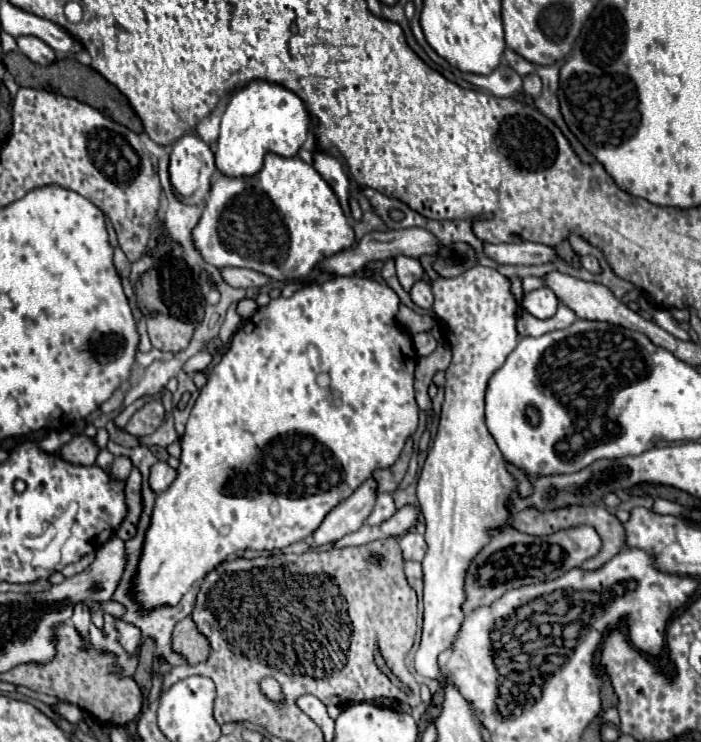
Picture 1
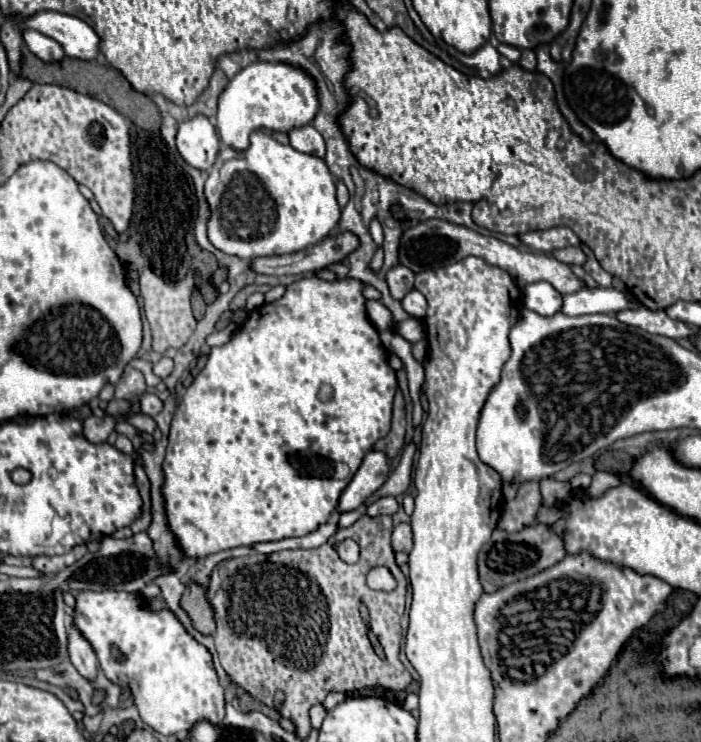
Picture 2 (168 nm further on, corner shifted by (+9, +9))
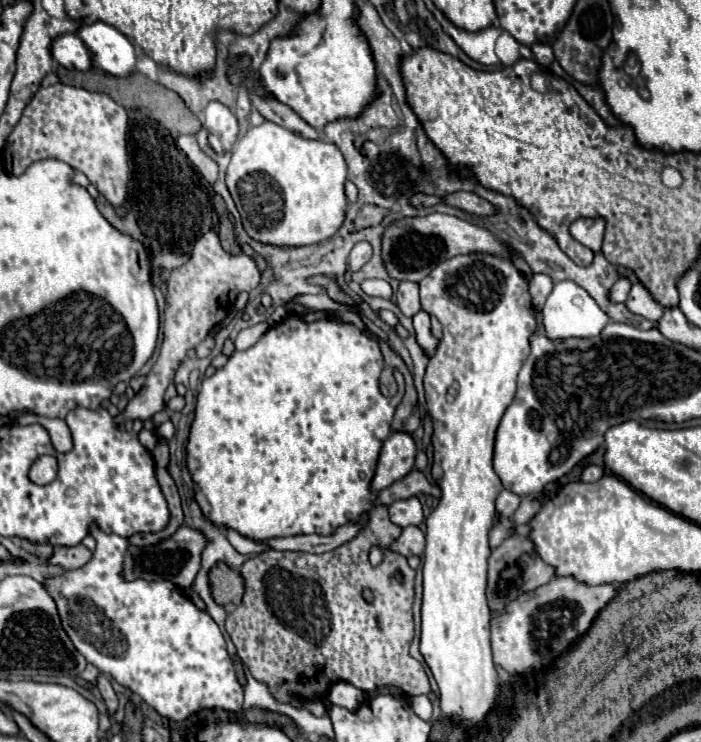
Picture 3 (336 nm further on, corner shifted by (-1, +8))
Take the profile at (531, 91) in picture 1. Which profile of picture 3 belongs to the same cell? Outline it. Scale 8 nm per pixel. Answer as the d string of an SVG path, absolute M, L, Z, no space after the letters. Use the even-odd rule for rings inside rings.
M534 43L530 49L532 49L532 53L534 53L534 59L536 59L542 67L548 67L548 65L554 61L554 53L552 53L552 47L550 47L550 45Z

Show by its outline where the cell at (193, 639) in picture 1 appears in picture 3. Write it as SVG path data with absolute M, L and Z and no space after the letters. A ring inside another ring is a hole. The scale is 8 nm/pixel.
M218 561L210 571L210 581L214 585L212 595L220 605L242 601L244 577L240 575L240 571L228 567L224 561Z

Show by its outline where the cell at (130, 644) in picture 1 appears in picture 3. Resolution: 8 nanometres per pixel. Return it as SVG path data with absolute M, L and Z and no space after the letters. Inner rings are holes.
M98 531L98 557L80 567L66 569L60 577L48 577L44 587L56 601L60 621L74 647L84 655L88 663L98 671L108 673L120 685L140 695L152 709L172 721L184 721L200 709L224 709L240 711L244 689L236 679L232 659L226 651L226 641L214 623L214 619L200 611L182 591L168 581L126 581L124 579L124 555L128 551L128 539Z

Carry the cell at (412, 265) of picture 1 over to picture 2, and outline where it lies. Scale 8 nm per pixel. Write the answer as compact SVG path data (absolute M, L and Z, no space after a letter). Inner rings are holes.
M402 264L390 268L390 272L386 274L386 282L390 286L390 294L396 298L396 300L402 300L404 294L408 290L412 290L414 286L414 272Z

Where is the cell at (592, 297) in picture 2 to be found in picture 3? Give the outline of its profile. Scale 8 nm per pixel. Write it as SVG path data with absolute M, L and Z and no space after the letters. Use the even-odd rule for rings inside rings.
M620 277L620 279L614 283L612 291L610 291L610 299L612 299L612 301L616 301L616 303L626 301L626 299L628 299L628 293L630 293L630 287L632 287L630 279Z

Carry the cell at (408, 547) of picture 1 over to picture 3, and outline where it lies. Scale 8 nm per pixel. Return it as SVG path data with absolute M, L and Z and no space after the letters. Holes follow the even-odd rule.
M410 525L410 527L402 529L402 535L398 537L398 541L390 549L398 551L404 557L410 557L410 555L422 555L424 547L426 547L424 533L420 531L420 527Z

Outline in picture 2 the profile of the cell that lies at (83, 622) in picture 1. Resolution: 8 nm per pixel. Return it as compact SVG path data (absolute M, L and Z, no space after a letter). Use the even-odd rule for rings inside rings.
M70 624L68 628L68 656L70 656L70 662L84 678L92 680L96 676L98 658L94 650L90 650L90 642L86 642L82 634L78 634L78 628L74 624Z

